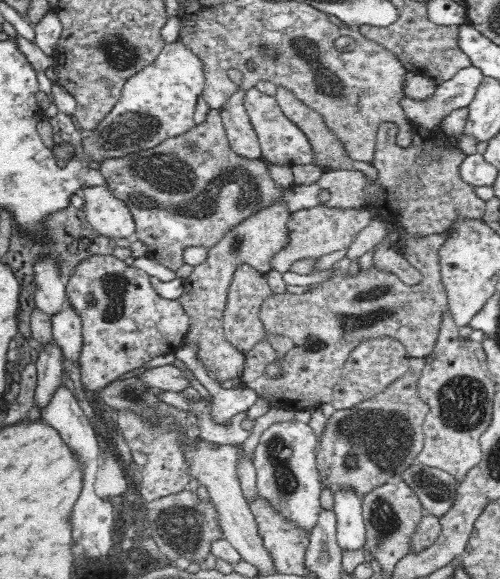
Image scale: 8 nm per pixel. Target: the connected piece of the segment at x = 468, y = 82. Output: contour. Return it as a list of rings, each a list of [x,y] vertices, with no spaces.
[[[475,65],[458,70],[451,80],[439,83],[433,96],[423,100],[403,99],[403,110],[415,126],[425,132],[435,131],[451,111],[469,106],[483,77],[482,70]]]

